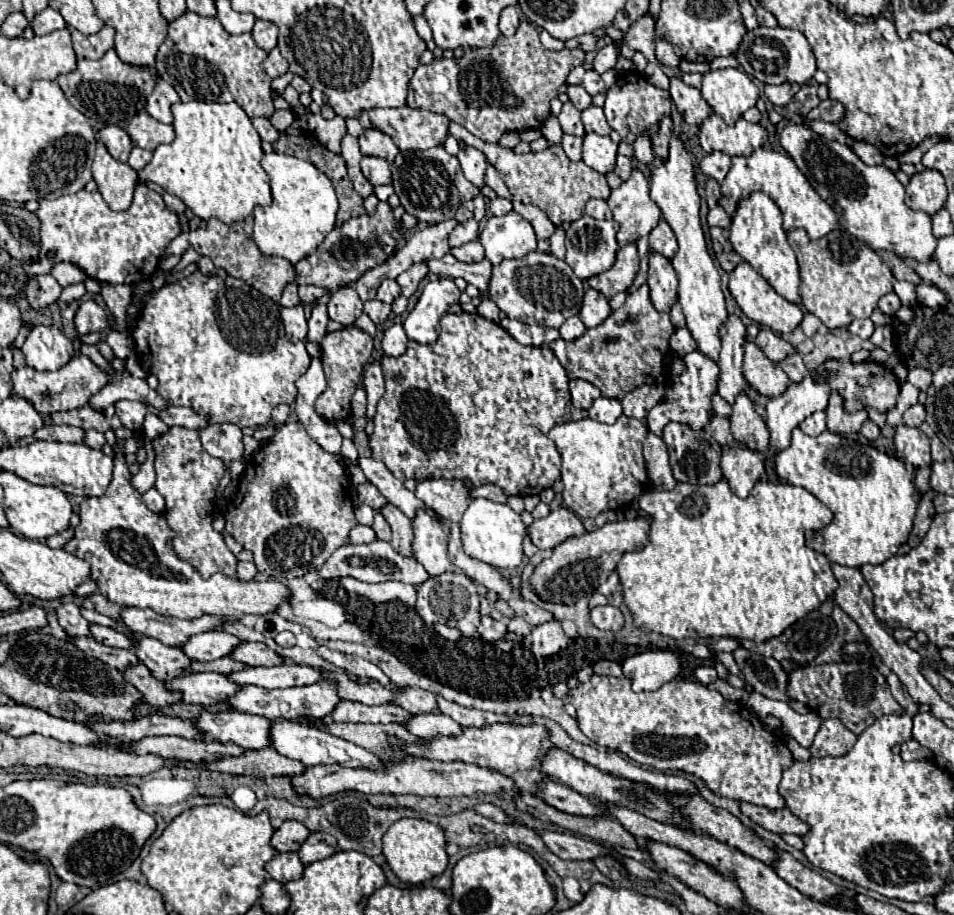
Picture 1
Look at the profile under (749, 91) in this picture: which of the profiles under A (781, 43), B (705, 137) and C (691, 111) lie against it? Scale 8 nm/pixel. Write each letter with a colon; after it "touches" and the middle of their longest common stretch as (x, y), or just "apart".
A: touches (744, 72)
B: touches (724, 121)
C: touches (705, 100)

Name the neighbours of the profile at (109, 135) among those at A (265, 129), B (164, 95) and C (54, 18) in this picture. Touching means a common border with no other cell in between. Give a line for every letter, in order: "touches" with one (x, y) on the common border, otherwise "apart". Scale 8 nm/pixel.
A: apart
B: apart
C: apart

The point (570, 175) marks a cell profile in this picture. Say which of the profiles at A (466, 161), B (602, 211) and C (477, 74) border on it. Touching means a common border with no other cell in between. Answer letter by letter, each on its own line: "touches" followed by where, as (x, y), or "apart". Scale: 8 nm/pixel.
A: touches (481, 151)
B: touches (590, 199)
C: touches (473, 133)

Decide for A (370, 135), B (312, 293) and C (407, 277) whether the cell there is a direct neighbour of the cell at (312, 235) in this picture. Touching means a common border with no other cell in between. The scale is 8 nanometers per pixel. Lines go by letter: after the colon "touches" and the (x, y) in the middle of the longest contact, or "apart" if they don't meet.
A: apart
B: apart
C: apart

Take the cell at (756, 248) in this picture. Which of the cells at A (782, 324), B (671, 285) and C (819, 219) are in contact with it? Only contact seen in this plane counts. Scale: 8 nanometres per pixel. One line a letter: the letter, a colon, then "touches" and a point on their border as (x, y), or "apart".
A: touches (769, 283)
B: apart
C: touches (771, 199)

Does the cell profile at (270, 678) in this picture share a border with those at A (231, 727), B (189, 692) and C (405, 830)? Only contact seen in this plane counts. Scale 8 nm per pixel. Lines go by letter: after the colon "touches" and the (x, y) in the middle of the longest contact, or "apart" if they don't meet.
A: apart
B: touches (232, 681)
C: apart

